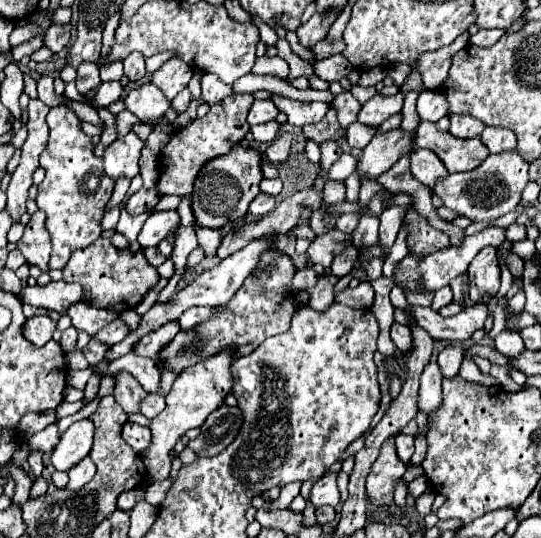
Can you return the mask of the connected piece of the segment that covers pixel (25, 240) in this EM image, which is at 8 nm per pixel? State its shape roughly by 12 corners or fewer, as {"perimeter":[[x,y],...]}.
{"perimeter":[[46,214],[30,216],[16,246],[28,264],[48,272],[52,252]]}

